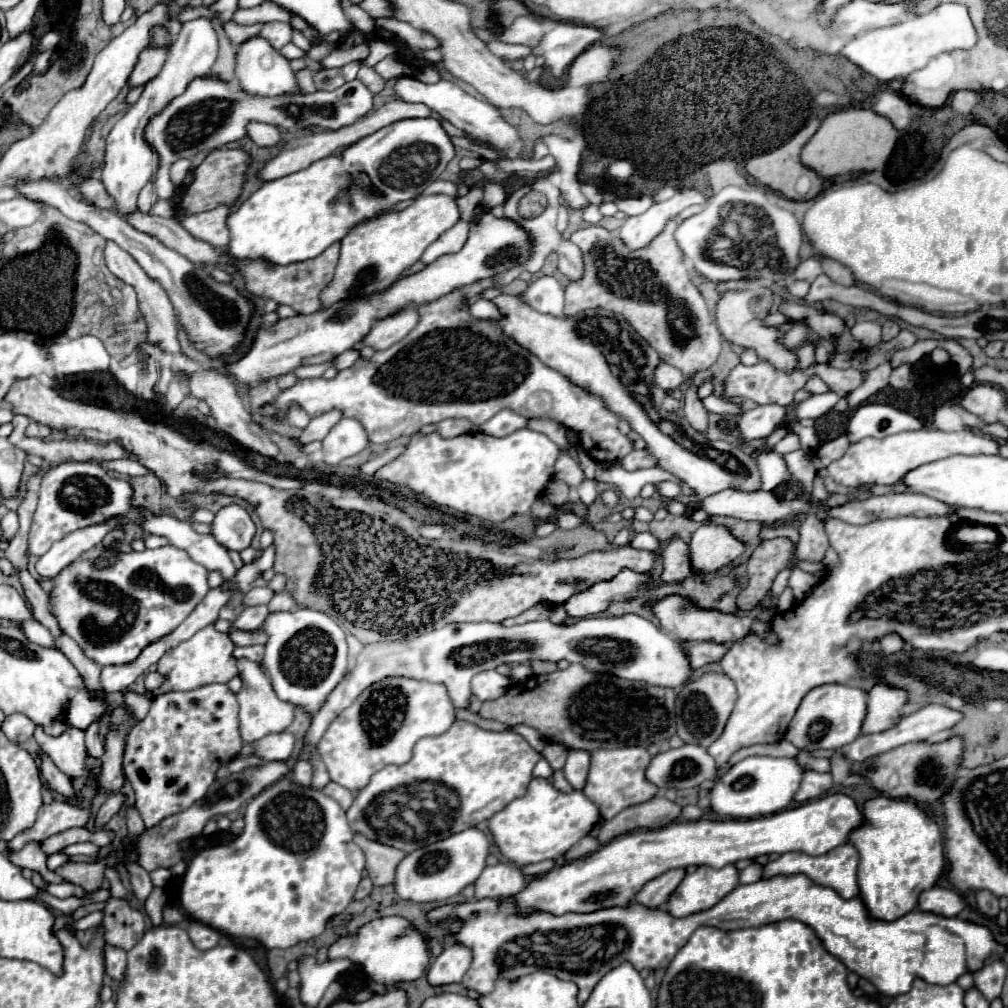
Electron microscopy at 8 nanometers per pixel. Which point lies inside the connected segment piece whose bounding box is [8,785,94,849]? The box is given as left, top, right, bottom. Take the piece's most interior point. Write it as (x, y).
(61, 815)

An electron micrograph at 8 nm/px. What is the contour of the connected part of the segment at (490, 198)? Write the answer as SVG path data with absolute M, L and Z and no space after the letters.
M488 185L486 197L484 197L484 207L492 209L494 205L502 205L506 201L506 191L502 185Z

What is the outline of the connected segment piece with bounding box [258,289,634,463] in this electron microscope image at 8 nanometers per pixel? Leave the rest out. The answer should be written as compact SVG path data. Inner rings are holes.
M458 289L438 301L416 307L416 311L420 313L420 321L404 339L384 351L376 351L372 359L358 359L350 369L338 371L334 379L320 377L298 381L294 387L282 391L276 401L262 405L258 413L262 417L284 419L292 403L302 407L310 417L318 417L332 409L338 409L344 417L352 417L364 425L368 441L372 445L386 445L398 437L410 437L428 423L440 423L448 417L468 419L474 425L482 425L500 409L512 409L528 419L546 417L564 425L566 429L576 431L582 447L598 463L620 461L634 449L634 443L618 429L620 417L616 417L616 413L612 413L610 409L604 409L604 401L600 401L600 397L592 397L592 393L584 393L584 389L572 385L572 381L568 381L562 373L546 367L538 357L516 345L512 339L504 337L502 331L496 329L490 321L472 319L468 309L462 307L462 295L464 289Z

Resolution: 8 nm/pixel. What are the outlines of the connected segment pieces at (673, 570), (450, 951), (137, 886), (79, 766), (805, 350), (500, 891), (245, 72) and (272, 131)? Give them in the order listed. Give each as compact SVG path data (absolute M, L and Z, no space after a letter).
M674 539L664 551L664 573L662 581L680 581L690 577L690 559L688 559L688 545L682 539Z
M448 943L444 951L428 967L426 979L434 987L448 985L448 983L460 983L464 973L470 967L470 961L472 961L470 949L458 943Z
M132 861L132 863L128 865L128 873L130 873L130 881L132 881L132 887L134 887L136 899L144 903L144 901L148 899L148 895L152 893L152 889L154 889L154 885L152 885L148 873L146 873L136 861Z
M36 727L34 739L38 741L40 749L54 761L54 765L70 779L86 777L86 745L84 745L84 733L80 729L66 729L60 737L50 737L42 731L42 727Z
M806 343L798 353L798 367L796 369L804 369L808 365L814 363L814 353L816 353L816 345L814 343Z
M498 863L486 867L474 883L476 899L484 897L512 897L524 889L524 875L518 867L508 863Z
M250 37L240 43L236 51L236 79L240 81L240 87L252 95L276 97L282 93L298 91L294 71L290 69L288 59L280 55L280 51L272 49L272 45L268 45L268 41L264 41L262 37Z
M250 123L248 125L248 137L258 147L276 147L280 143L280 129L266 123Z

